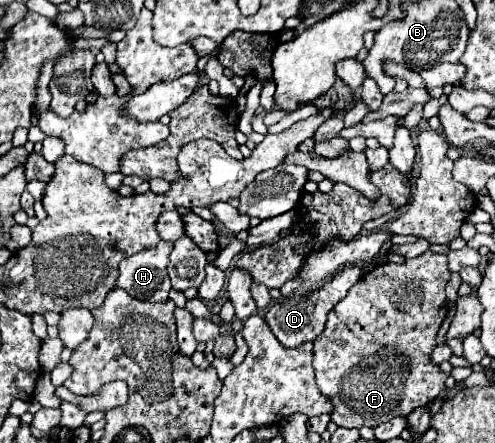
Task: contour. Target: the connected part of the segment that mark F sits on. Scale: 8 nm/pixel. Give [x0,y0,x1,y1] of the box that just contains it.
[313,251,451,427]

